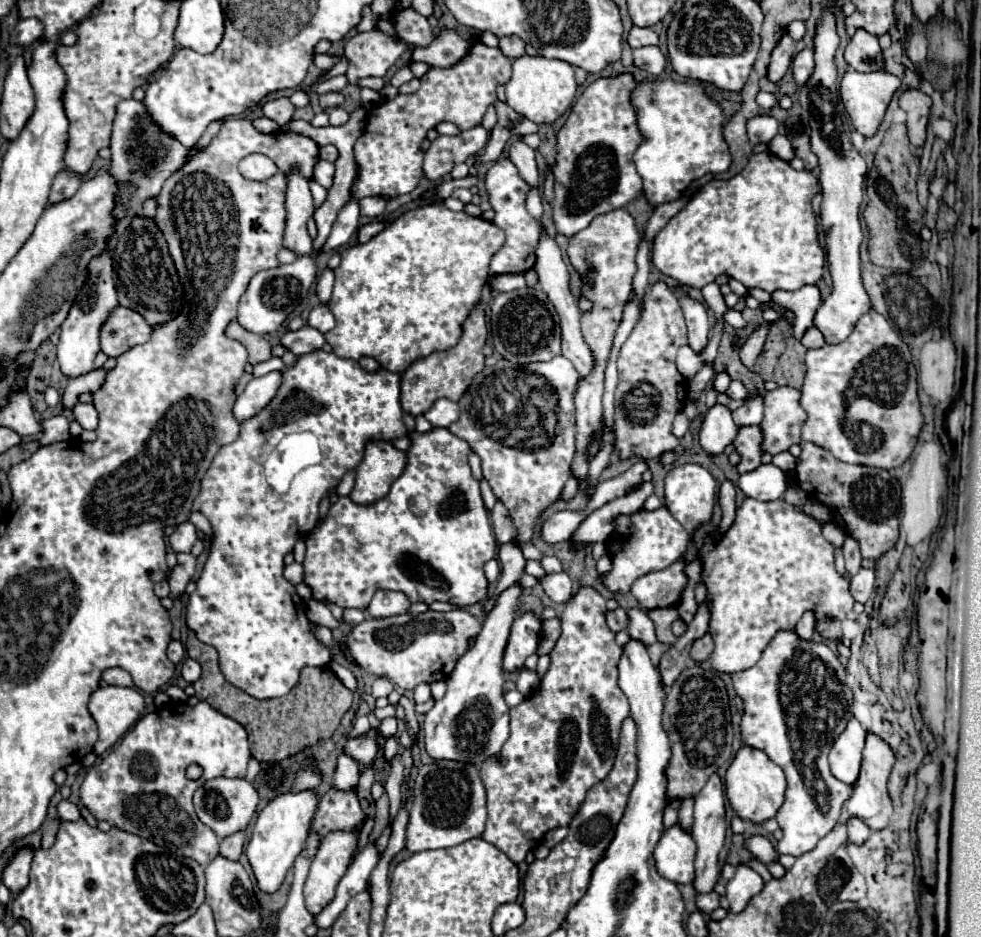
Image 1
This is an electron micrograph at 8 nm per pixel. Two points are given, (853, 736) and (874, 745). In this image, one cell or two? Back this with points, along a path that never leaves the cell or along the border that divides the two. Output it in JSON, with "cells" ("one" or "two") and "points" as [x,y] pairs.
{"cells":"two","points":[[852,786],[855,784],[855,781],[859,778],[860,775],[860,768],[862,765],[862,752],[865,746],[865,739],[868,732]]}

